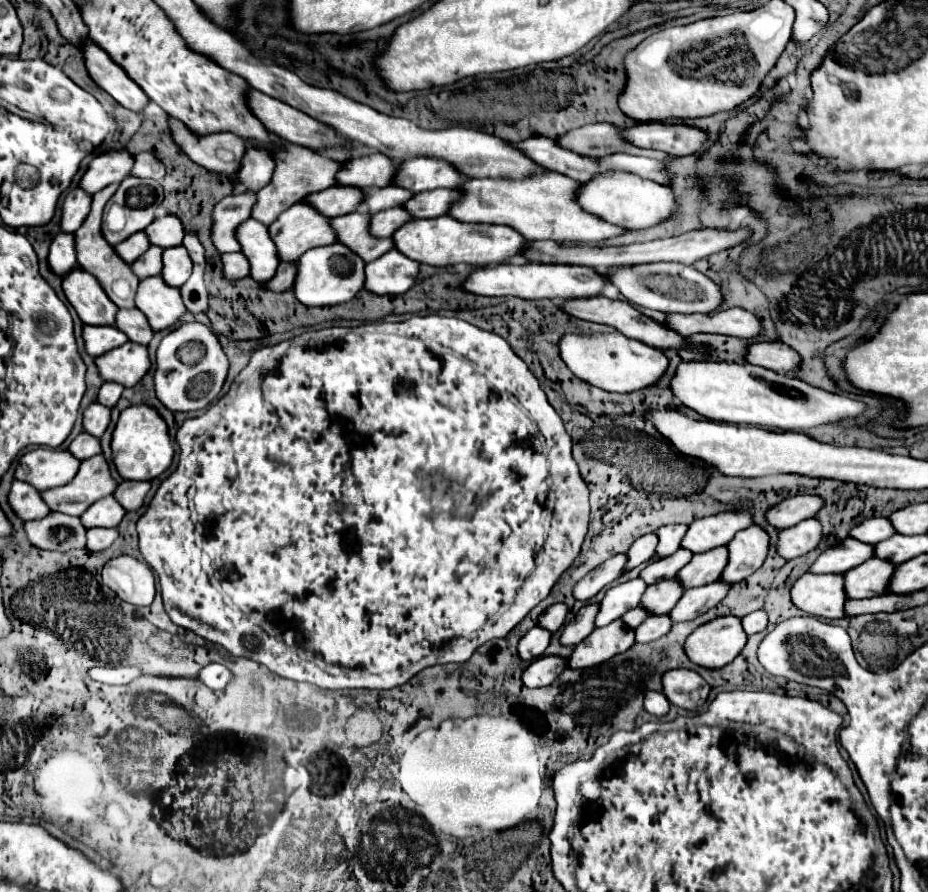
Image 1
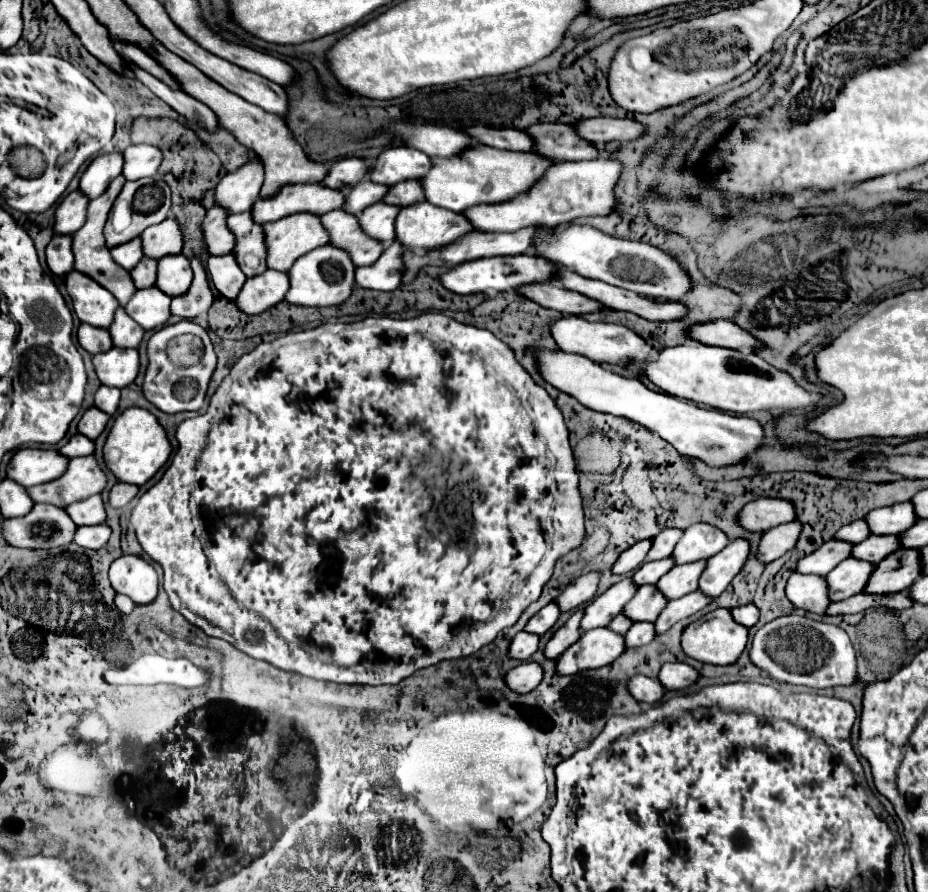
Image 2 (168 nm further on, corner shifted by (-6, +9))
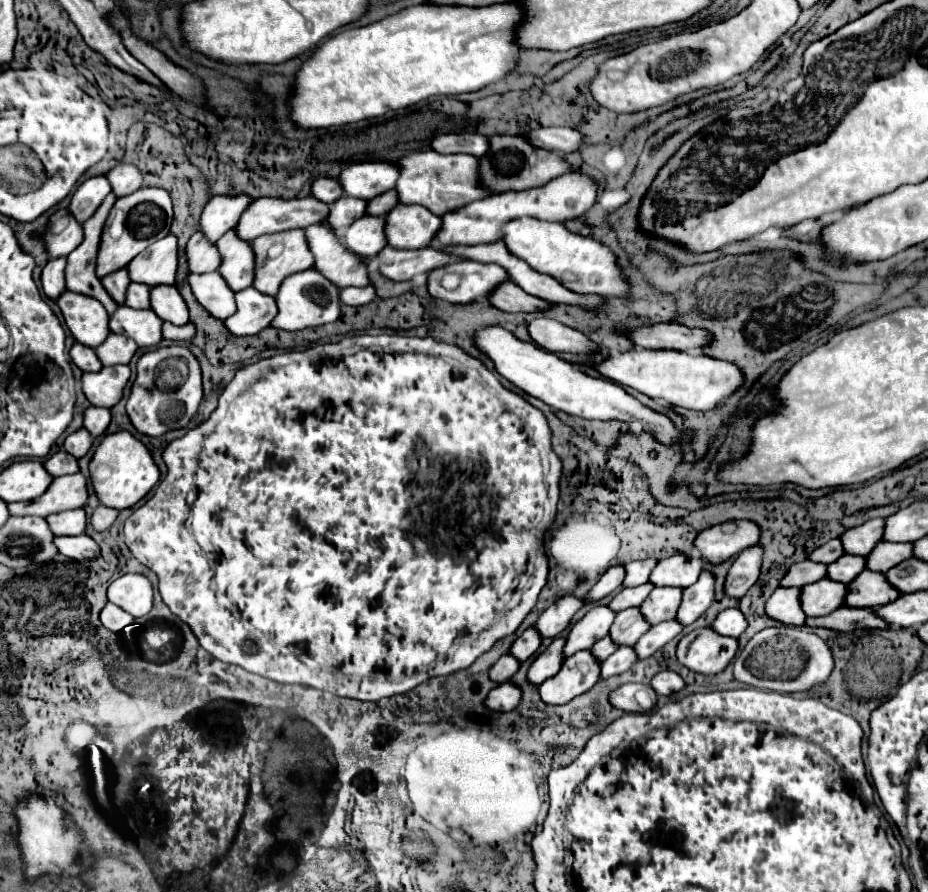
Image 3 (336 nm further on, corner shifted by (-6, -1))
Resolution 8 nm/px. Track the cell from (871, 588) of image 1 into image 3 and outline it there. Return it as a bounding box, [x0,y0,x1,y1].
[800,578,846,616]

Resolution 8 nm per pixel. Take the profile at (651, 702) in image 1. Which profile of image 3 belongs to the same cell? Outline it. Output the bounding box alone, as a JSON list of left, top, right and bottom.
[608,684,656,712]

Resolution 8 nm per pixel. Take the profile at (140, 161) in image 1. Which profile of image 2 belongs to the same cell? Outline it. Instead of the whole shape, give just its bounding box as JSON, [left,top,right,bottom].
[124,144,162,180]

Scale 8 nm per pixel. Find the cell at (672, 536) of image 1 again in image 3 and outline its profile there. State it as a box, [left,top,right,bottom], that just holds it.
[622,558,656,588]

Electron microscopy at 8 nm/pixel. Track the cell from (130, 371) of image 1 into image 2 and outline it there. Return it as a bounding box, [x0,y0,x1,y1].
[92,348,140,388]

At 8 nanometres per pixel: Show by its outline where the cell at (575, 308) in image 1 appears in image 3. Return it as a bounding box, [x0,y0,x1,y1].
[488,280,548,312]

